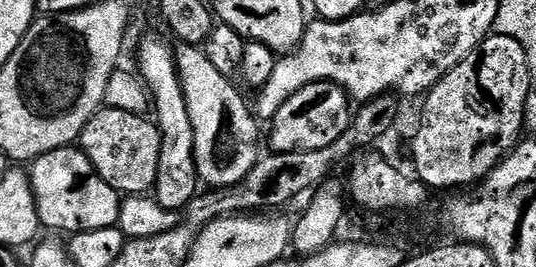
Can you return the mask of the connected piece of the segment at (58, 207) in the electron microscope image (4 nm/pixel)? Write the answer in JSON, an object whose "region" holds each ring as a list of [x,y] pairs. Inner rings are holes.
{"region":[[[80,147],[56,149],[36,157],[28,166],[29,185],[33,189],[35,207],[40,224],[47,230],[65,232],[65,235],[83,231],[112,229],[120,219],[122,194],[110,187],[95,171],[91,159]]]}

